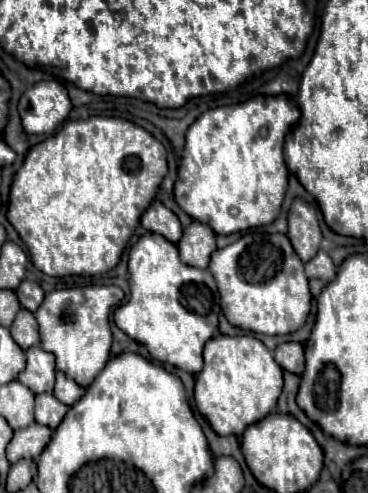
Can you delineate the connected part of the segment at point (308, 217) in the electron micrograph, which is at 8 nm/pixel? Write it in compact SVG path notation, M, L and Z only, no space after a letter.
M294 199L292 207L288 211L288 237L290 243L294 245L294 251L302 261L310 261L314 253L320 249L322 233L318 225L318 215L316 209L306 203L304 199Z

